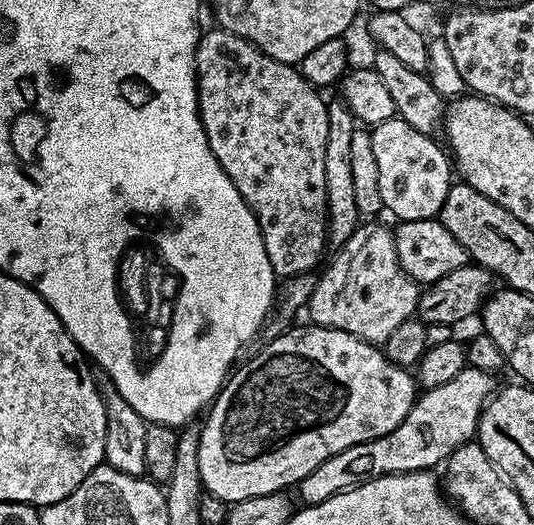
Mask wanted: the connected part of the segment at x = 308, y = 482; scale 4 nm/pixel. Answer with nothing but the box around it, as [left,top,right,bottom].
[296,365,495,505]

